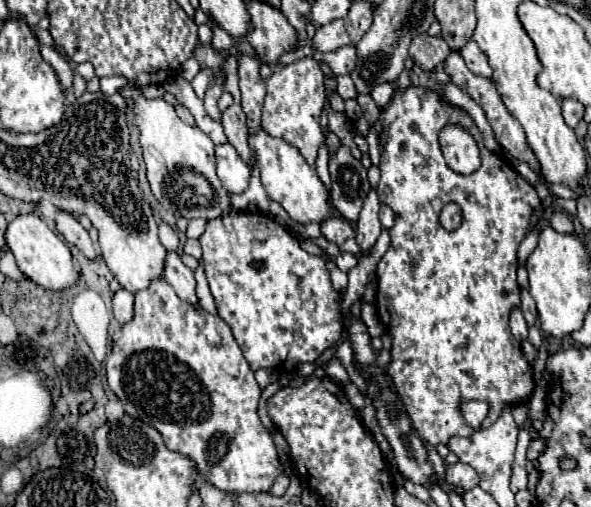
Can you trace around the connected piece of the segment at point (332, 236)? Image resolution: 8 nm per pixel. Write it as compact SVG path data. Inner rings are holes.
M333 215L325 223L321 223L321 233L323 233L323 237L327 237L327 241L343 245L345 239L355 237L355 227L351 223L347 223L343 217Z

